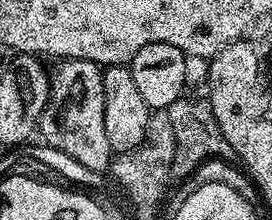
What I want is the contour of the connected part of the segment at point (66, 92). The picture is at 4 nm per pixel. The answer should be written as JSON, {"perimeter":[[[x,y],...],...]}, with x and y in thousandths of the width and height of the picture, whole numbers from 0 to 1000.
{"perimeter":[[[290,264],[228,273],[202,300],[213,305],[184,336],[180,468],[132,559],[136,605],[154,605],[151,641],[265,709],[265,727],[294,727],[309,764],[401,777],[412,686],[397,655],[397,600],[382,600],[379,305],[357,282]]]}

